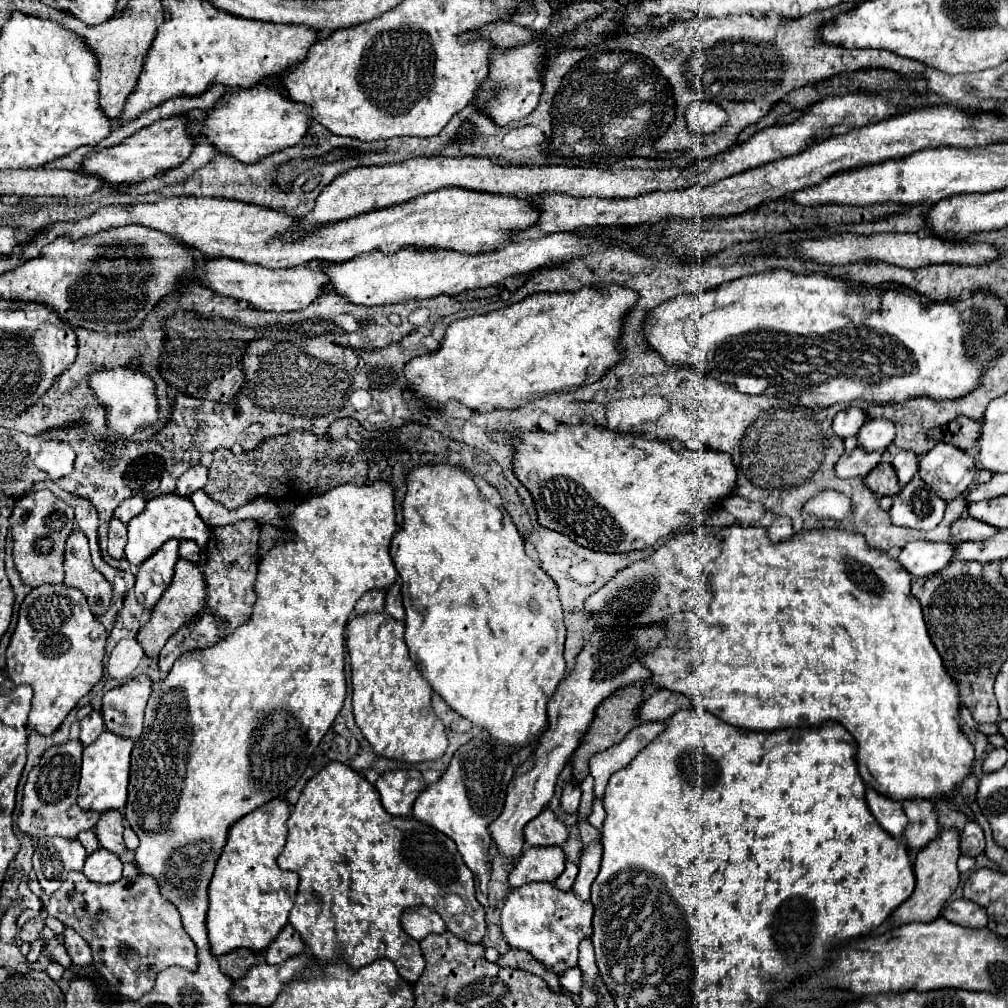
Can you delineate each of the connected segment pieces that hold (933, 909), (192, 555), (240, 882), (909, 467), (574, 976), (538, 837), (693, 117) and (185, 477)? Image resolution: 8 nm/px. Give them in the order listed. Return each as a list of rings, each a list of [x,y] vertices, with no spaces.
[[[942,830],[926,848],[922,848],[914,862],[914,874],[916,874],[916,888],[912,896],[902,902],[890,916],[892,928],[910,924],[910,922],[932,922],[940,916],[940,910],[956,890],[960,882],[960,872],[956,868],[956,860],[960,856],[960,834],[956,830]]]
[[[182,540],[182,542],[180,542],[180,556],[196,564],[198,558],[200,558],[200,548],[198,548],[198,544],[196,544],[196,542],[190,542],[190,540]]]
[[[276,798],[232,824],[228,844],[224,844],[208,886],[206,928],[212,954],[222,956],[236,948],[264,952],[272,938],[276,938],[276,934],[288,924],[288,914],[298,892],[298,874],[282,870],[276,864],[286,842],[288,816],[290,804]]]
[[[900,450],[894,460],[892,460],[892,466],[900,478],[900,486],[908,484],[912,480],[912,476],[918,472],[918,456],[914,452],[908,452],[908,450]]]
[[[574,966],[572,970],[564,970],[564,974],[560,976],[560,984],[572,992],[572,994],[580,994],[580,988],[582,988],[582,974],[580,974],[580,968]]]
[[[546,808],[524,830],[524,838],[530,846],[560,846],[568,840],[568,828]]]
[[[694,102],[686,110],[688,128],[696,136],[706,136],[716,132],[722,124],[726,124],[726,114],[718,104],[712,102]]]
[[[196,464],[178,478],[176,494],[190,498],[194,492],[198,492],[206,486],[206,480],[208,480],[208,470],[202,464]]]

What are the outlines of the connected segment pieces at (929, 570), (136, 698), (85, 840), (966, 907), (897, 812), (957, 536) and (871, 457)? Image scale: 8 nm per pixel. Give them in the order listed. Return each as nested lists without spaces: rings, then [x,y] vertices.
[[[908,542],[898,562],[914,576],[914,578],[926,578],[930,574],[940,572],[946,564],[950,564],[954,556],[952,544],[934,544],[934,542]]]
[[[142,674],[122,684],[102,698],[102,716],[106,730],[116,736],[138,740],[144,728],[144,710],[152,692],[150,676]]]
[[[88,830],[88,832],[82,832],[82,834],[78,836],[78,840],[82,842],[82,846],[86,848],[86,852],[88,852],[88,854],[92,854],[92,852],[96,852],[96,850],[100,848],[100,844],[98,844],[98,838],[96,838],[96,834],[94,834],[92,830]]]
[[[966,898],[950,902],[942,916],[946,920],[950,920],[950,922],[956,922],[956,924],[962,924],[962,926],[970,926],[970,928],[986,926],[986,910],[982,906],[978,906],[976,902],[966,900]]]
[[[872,788],[866,790],[866,802],[868,802],[868,808],[874,814],[874,818],[880,822],[880,826],[884,830],[888,830],[888,834],[892,834],[894,838],[900,838],[900,834],[904,832],[904,828],[908,824],[902,804],[892,802],[890,798],[884,798],[882,794],[876,794],[876,790],[872,790]]]
[[[964,516],[960,520],[956,520],[952,524],[952,534],[954,534],[954,540],[956,542],[962,542],[962,540],[986,540],[986,538],[992,538],[998,534],[998,528],[992,528],[988,524],[982,524],[970,516]]]
[[[856,448],[852,452],[844,452],[840,456],[840,460],[836,462],[834,466],[834,474],[838,478],[854,478],[854,476],[866,476],[872,472],[872,468],[876,468],[876,464],[880,462],[882,454],[876,452],[876,454],[868,454],[866,450],[862,448]]]

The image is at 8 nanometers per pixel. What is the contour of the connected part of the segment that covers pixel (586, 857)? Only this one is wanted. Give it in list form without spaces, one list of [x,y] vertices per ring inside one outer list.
[[[590,844],[582,856],[580,856],[580,872],[576,876],[576,882],[572,890],[582,902],[590,900],[590,888],[596,880],[596,874],[600,870],[600,858],[602,858],[602,846],[600,844]]]

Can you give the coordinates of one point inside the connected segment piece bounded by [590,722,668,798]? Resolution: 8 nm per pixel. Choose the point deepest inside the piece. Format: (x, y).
(602, 766)

